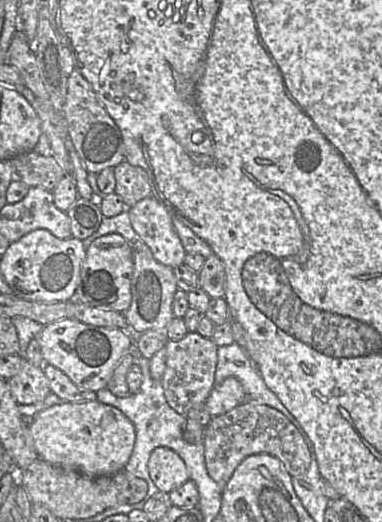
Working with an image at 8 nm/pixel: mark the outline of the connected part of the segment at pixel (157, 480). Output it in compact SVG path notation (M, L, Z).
M158 447L153 450L148 461L148 471L158 490L170 493L189 481L187 467L173 450Z

